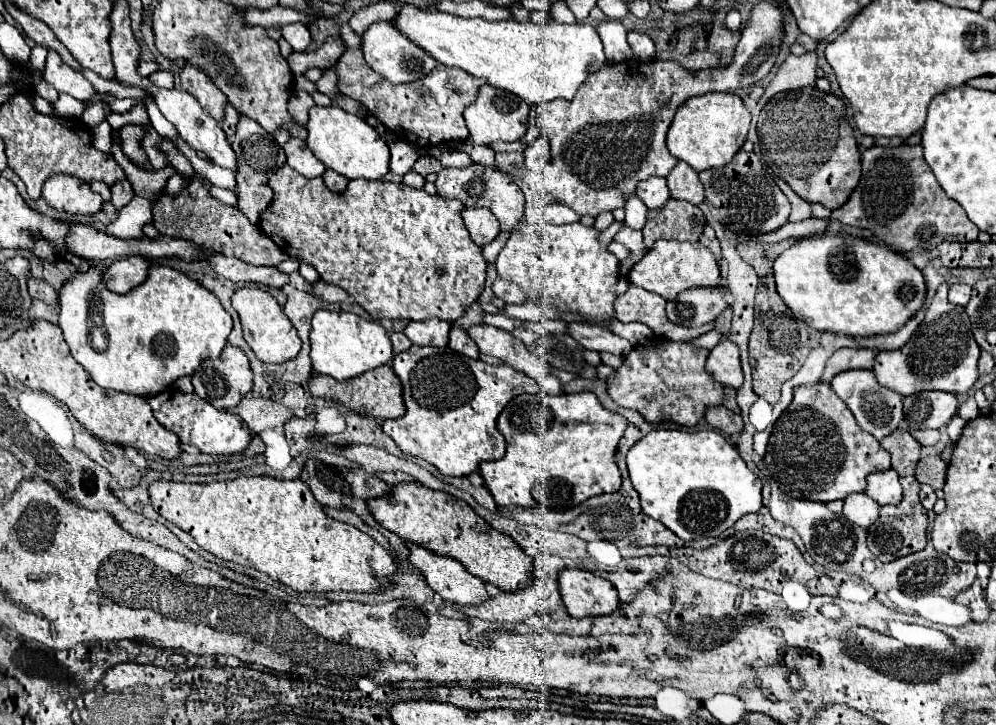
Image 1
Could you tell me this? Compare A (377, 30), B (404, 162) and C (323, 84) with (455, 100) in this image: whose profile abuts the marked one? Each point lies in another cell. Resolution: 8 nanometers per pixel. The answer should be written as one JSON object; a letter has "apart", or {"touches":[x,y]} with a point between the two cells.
{"A":{"touches":[386,78]},"B":{"touches":[407,141]},"C":{"touches":[335,79]}}

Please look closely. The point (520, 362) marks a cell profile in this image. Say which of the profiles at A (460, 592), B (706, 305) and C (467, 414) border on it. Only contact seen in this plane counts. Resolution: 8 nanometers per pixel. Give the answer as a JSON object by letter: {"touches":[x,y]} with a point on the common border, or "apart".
{"A":"apart","B":"apart","C":{"touches":[519,371]}}

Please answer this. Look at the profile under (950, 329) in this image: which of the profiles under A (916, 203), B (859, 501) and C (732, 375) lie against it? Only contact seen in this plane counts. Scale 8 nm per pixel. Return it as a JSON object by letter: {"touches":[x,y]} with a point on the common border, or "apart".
{"A":"apart","B":"apart","C":"apart"}

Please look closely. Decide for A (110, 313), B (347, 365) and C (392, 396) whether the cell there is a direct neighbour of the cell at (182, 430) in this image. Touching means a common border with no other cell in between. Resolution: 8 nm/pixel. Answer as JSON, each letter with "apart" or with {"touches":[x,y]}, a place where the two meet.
{"A":{"touches":[160,392]},"B":"apart","C":"apart"}

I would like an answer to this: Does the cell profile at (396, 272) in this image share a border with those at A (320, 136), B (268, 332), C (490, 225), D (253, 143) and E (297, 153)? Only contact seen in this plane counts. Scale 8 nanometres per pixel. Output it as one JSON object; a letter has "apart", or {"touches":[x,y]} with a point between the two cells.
{"A":{"touches":[366,179]},"B":"apart","C":{"touches":[468,231]},"D":{"touches":[272,194]},"E":{"touches":[300,173]}}

